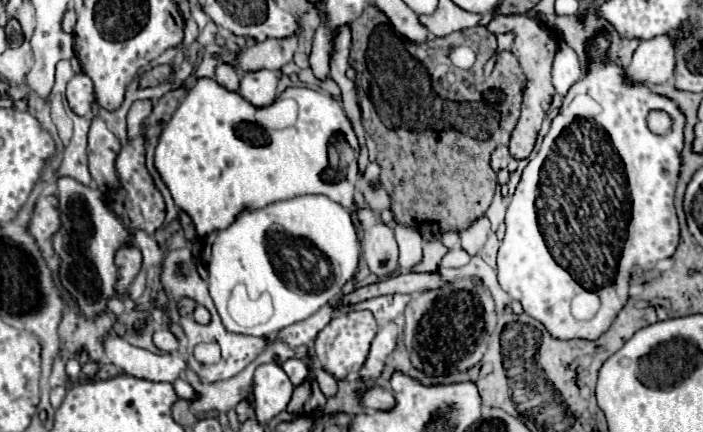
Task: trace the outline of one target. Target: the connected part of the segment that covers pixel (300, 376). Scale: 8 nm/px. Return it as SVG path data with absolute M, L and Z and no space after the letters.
M296 357L288 359L288 361L282 363L282 369L286 371L286 375L290 377L294 387L298 387L300 383L304 383L308 379L308 367L306 367L306 363L302 359L296 359Z

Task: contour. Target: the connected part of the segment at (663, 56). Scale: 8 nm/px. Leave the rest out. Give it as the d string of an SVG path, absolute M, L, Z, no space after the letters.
M662 35L650 41L642 41L632 55L628 67L624 67L624 77L632 83L658 85L670 81L674 73L674 47L672 37Z

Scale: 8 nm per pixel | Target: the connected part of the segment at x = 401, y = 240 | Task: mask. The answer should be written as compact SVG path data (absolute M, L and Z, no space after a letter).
M396 225L394 235L400 247L400 267L402 271L410 271L422 259L422 237L408 225Z

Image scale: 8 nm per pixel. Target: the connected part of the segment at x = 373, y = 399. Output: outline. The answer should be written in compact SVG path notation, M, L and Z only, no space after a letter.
M370 387L360 395L360 405L364 409L390 409L394 407L394 397L382 387Z

